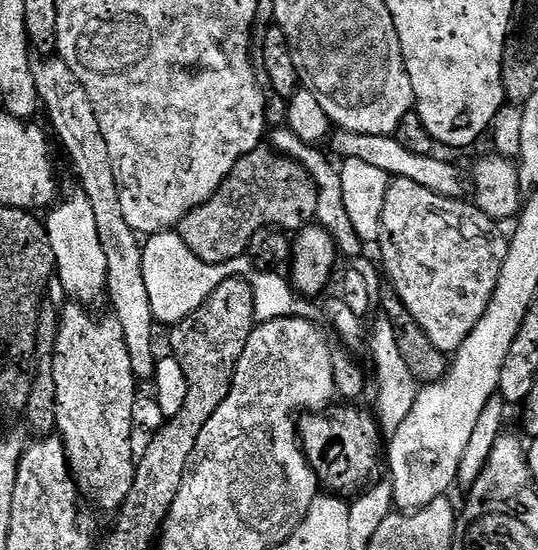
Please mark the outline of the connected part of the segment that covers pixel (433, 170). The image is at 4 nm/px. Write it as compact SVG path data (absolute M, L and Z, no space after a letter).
M338 129L333 132L330 139L331 143L333 151L340 155L339 158L343 160L348 158L361 159L364 163L371 164L372 167L379 168L380 171L389 174L391 178L406 178L410 182L426 187L434 194L439 194L442 197L461 200L469 194L469 180L467 176L465 179L463 173L456 166L438 159L438 156L433 154L428 156L415 155L400 144L395 136L360 135L358 132Z

